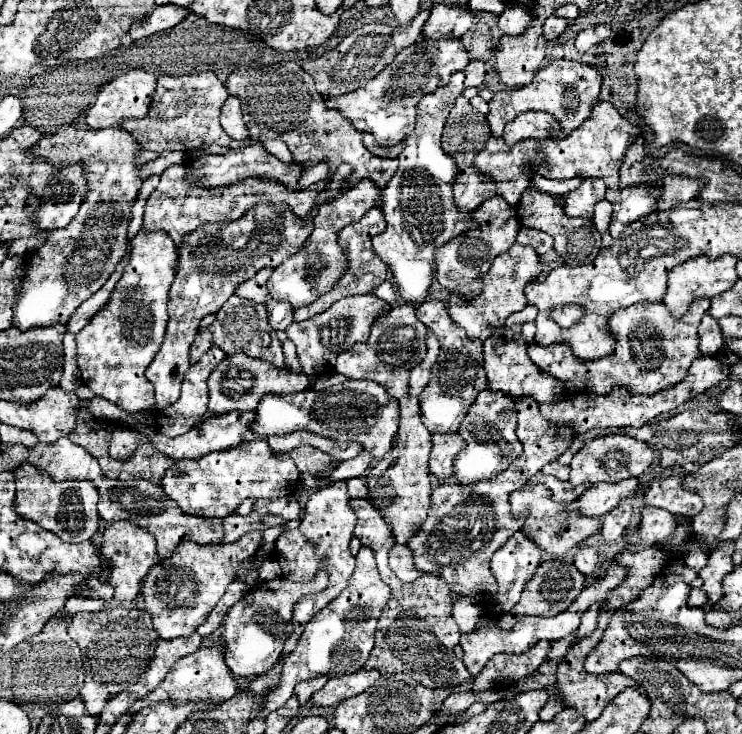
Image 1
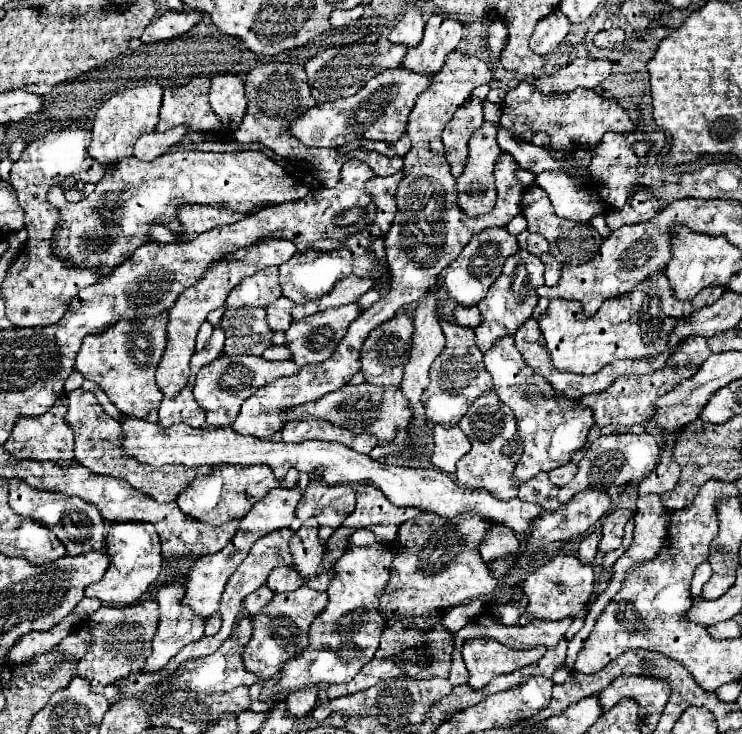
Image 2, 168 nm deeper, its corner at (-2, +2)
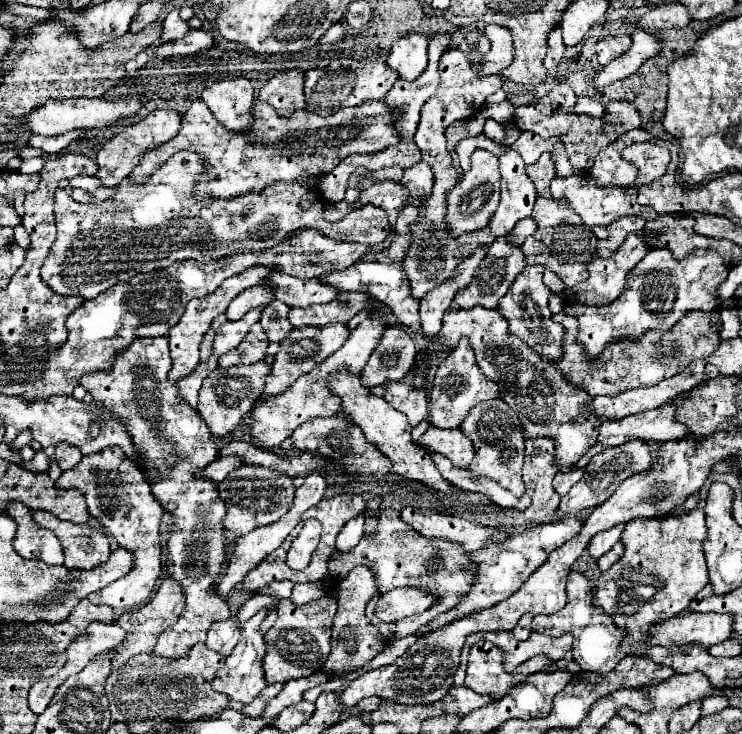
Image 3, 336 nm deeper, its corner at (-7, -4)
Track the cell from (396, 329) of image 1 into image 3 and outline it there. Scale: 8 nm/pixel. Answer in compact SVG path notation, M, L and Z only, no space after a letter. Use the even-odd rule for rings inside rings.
M385 328L381 342L361 372L361 384L365 388L373 388L387 380L403 378L411 370L417 352L415 340L403 328Z

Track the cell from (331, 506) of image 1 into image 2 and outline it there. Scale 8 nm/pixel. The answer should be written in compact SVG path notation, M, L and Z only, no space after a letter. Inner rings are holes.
M312 517L303 523L302 528L298 528L296 538L290 542L290 554L292 554L292 558L294 558L294 568L300 570L302 578L306 580L306 584L308 584L310 588L314 588L314 590L326 590L328 584L330 584L330 580L334 578L334 568L324 570L322 560L324 560L324 556L326 556L326 544L328 544L328 542L318 536L318 528L315 527L318 527L318 523L316 518Z

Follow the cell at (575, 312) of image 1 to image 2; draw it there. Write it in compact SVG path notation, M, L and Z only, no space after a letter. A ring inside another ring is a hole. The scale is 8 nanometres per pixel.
M660 272L650 276L650 280L644 280L634 292L606 300L600 310L590 318L582 314L576 300L554 298L550 300L548 310L540 316L538 324L546 338L546 348L554 368L558 368L560 372L588 376L602 370L608 362L612 362L612 358L642 360L658 356L658 340L668 340L670 328L674 332L680 322L676 318L676 310L682 308L682 316L688 318L696 310L702 310L704 306L716 302L722 292L724 288L710 286L694 296L694 300L678 302L672 298L672 288L666 274Z

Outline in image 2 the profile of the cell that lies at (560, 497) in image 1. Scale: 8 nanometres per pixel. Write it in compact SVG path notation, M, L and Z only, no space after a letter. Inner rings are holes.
M540 472L538 476L534 476L532 480L520 486L520 498L526 502L538 502L542 504L544 510L550 512L550 510L558 510L560 506L564 506L558 502L558 490L560 488L550 482L548 474Z

